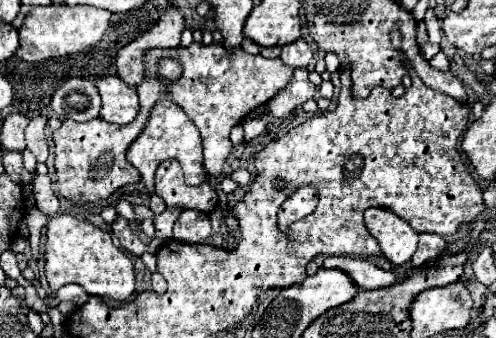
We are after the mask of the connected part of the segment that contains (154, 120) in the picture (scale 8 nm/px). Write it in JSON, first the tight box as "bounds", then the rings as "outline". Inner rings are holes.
{"bounds":[126,98,208,214],"outline":[[[164,98],[154,104],[144,130],[126,150],[126,160],[130,164],[134,164],[136,170],[142,174],[142,182],[146,184],[150,198],[152,198],[150,208],[156,214],[166,210],[164,200],[154,192],[154,174],[156,174],[156,168],[164,160],[178,160],[180,162],[180,166],[184,170],[184,182],[188,186],[198,186],[204,180],[208,180],[208,174],[204,172],[204,164],[202,164],[202,140],[200,140],[198,128],[190,122],[190,118],[184,114],[184,110],[176,102],[172,102],[170,98]]]}

